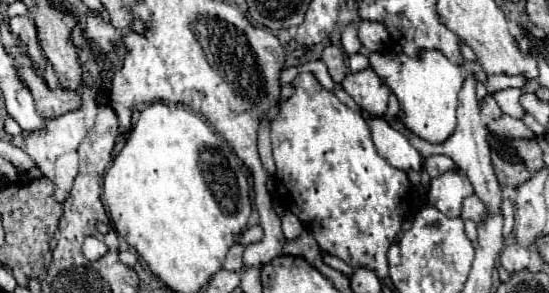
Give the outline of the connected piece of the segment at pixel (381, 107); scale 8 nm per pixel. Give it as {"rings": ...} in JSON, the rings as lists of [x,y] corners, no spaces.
{"rings":[[[371,67],[359,73],[347,73],[341,85],[361,109],[373,115],[383,115],[387,111],[389,89]]]}

